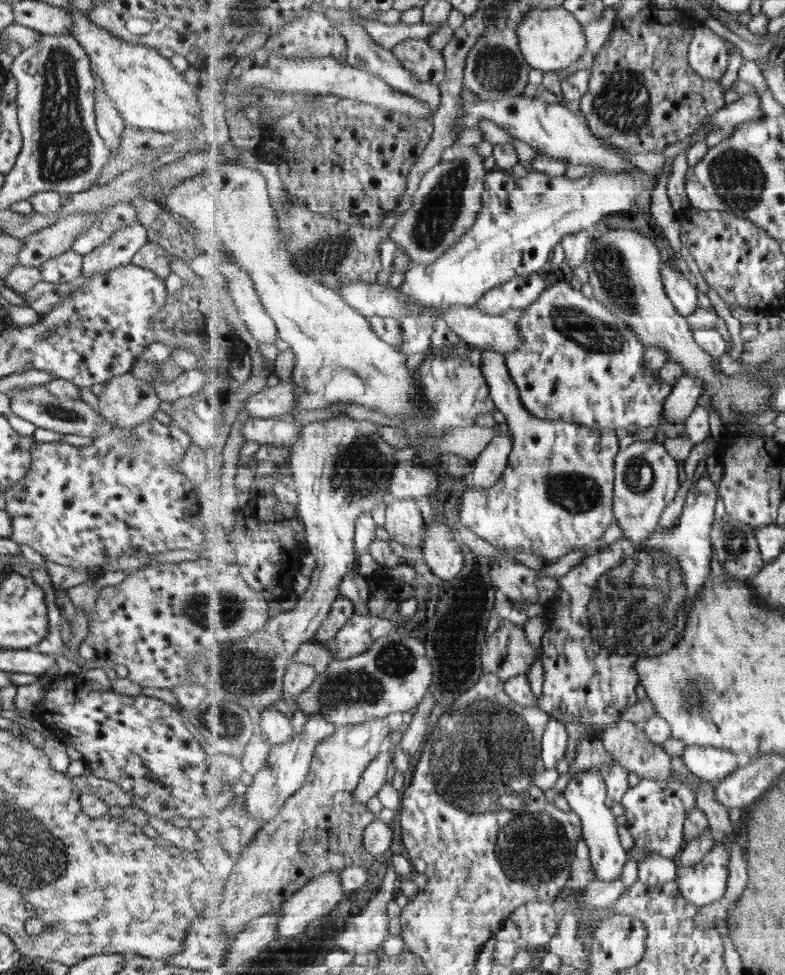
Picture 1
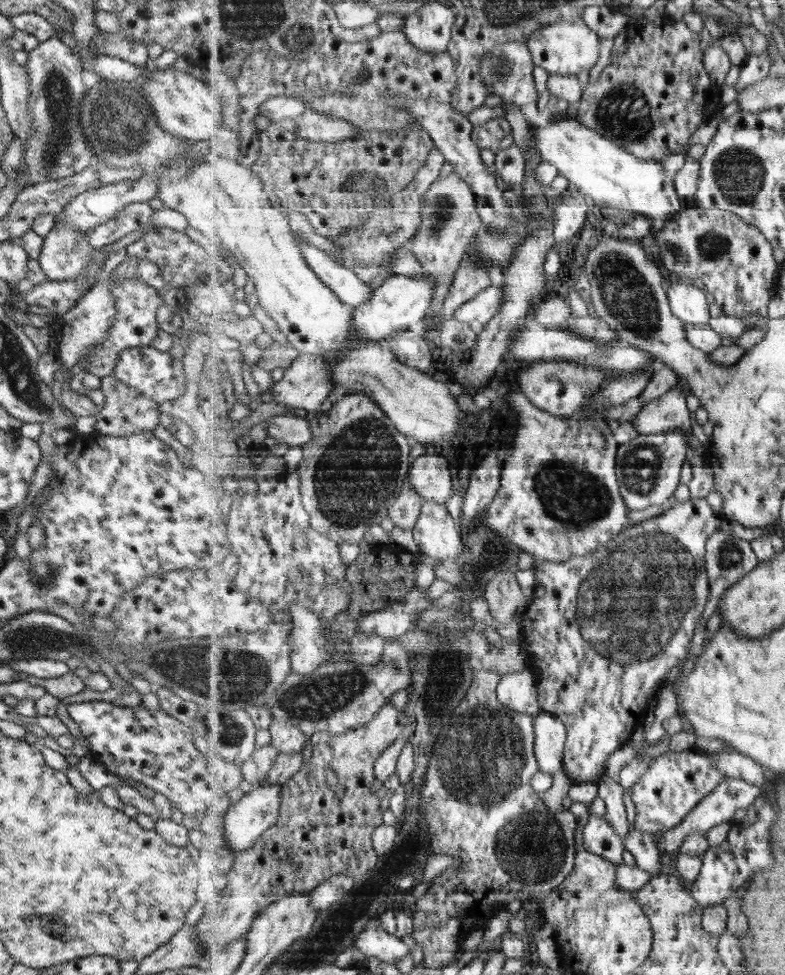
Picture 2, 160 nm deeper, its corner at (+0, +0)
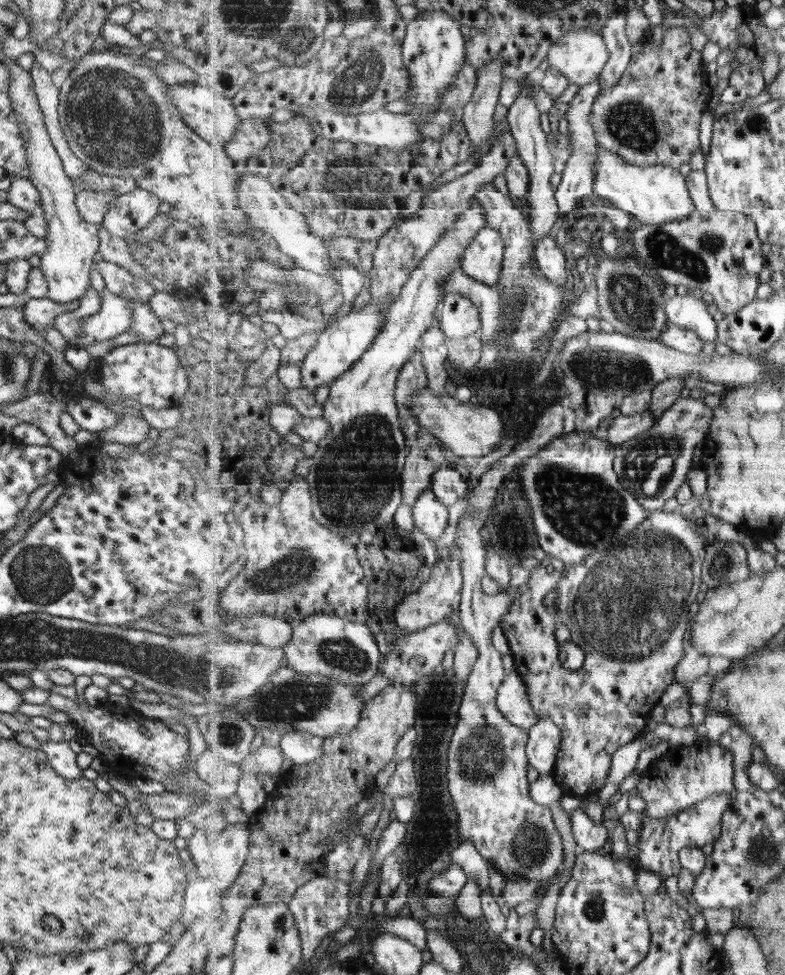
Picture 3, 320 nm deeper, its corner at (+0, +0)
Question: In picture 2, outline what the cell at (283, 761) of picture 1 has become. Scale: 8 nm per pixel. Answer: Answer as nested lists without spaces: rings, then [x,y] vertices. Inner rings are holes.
[[[265,783],[257,785],[251,792],[240,796],[229,808],[224,821],[223,835],[229,851],[233,851],[234,856],[251,848],[268,828],[276,824],[280,815],[280,804],[283,802],[281,786],[279,783],[271,786]]]

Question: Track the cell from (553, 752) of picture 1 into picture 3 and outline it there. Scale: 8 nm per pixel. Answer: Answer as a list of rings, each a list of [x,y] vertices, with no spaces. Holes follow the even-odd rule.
[[[551,719],[538,720],[530,729],[527,757],[529,764],[540,774],[553,774],[556,769],[563,735],[557,722]]]

